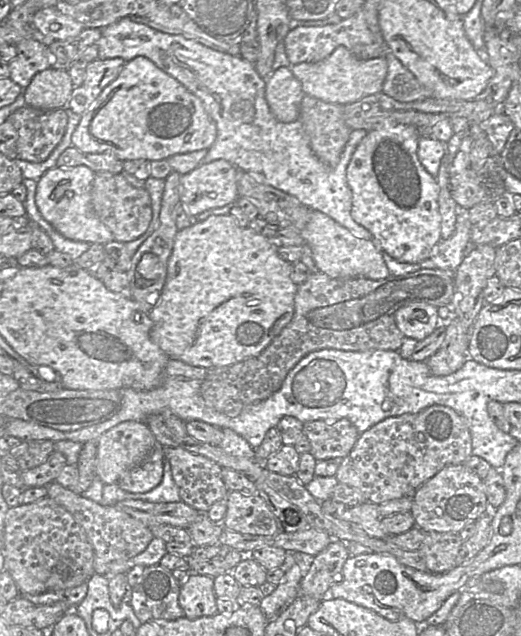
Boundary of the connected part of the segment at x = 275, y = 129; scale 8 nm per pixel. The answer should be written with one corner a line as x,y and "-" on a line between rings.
128,18
120,19
101,29
100,39
94,43
98,47
97,59
117,57
128,62
137,56
146,57
200,99
206,112
215,121
217,128
216,139
208,149
206,156
201,160
202,164
224,159
238,170
254,176
258,182
270,185
296,197
309,209
326,214
341,226
347,228
355,237
365,240
373,239
372,234
367,229
352,219
352,191
346,178
347,166
356,147
367,134
365,130
352,130
339,163
334,167
330,167
322,163
314,154
301,119
291,123
282,123
275,118
266,100
267,79
262,78
257,73
253,63
241,56
233,56
213,50
182,35
164,33

